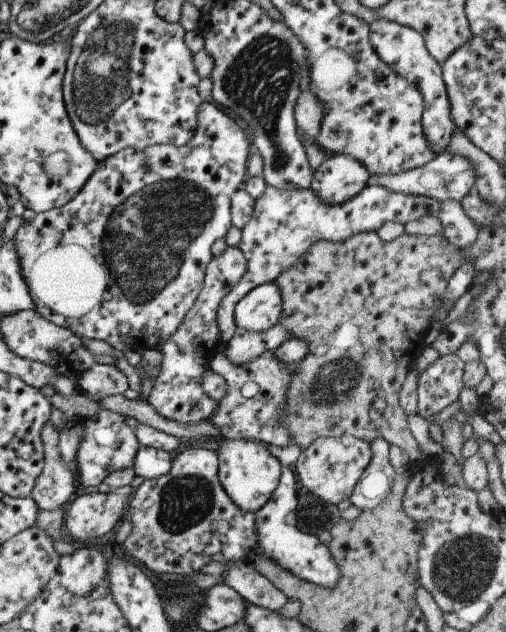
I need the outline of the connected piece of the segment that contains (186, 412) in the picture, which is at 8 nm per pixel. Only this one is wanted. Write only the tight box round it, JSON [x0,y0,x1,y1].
[146,246,245,425]

